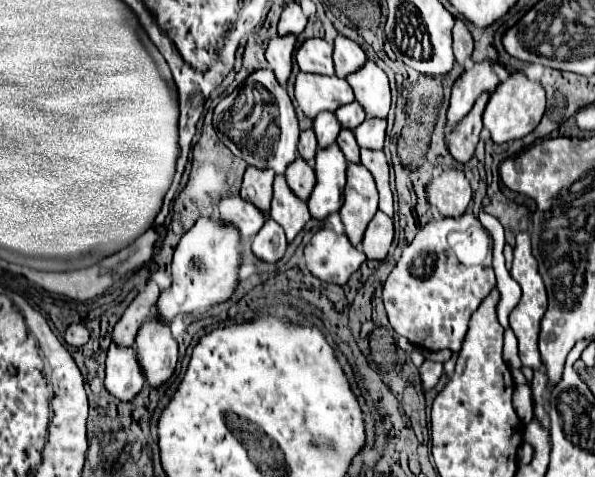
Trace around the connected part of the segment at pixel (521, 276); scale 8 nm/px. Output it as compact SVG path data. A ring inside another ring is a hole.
M520 232L516 236L514 264L512 264L510 274L522 288L522 298L520 298L518 306L510 312L510 328L514 330L514 334L518 338L518 350L520 350L522 366L530 366L530 368L536 370L542 364L540 362L540 352L538 352L538 332L540 332L540 320L546 312L546 288L544 288L542 276L538 272L538 262L532 256L532 246L530 246L530 234L528 232Z

